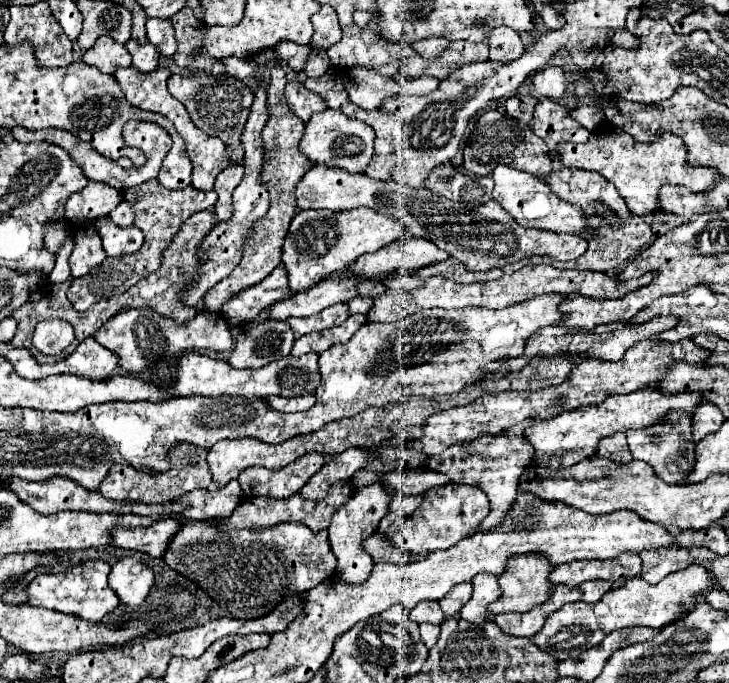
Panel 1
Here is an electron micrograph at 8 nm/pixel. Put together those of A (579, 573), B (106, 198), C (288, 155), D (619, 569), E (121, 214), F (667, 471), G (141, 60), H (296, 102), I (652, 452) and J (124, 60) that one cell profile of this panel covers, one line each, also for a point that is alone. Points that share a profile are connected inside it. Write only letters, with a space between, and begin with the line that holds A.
A D
B
C
E
F I
G
H
J

